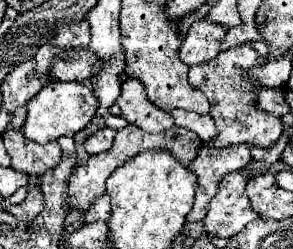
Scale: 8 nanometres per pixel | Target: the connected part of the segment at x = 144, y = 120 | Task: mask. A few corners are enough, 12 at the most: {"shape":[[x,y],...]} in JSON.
{"shape":[[124,79],[122,117],[146,133],[174,125],[170,113],[148,105],[144,85]]}

